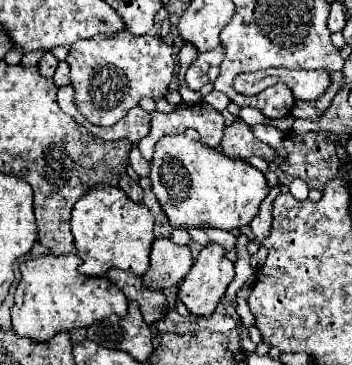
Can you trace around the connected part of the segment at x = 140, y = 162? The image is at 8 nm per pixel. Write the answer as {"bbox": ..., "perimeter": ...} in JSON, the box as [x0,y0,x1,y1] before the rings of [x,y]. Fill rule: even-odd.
{"bbox":[129,147,150,178],"perimeter":[[[136,147],[131,149],[129,164],[132,166],[139,178],[149,177],[150,162],[142,157],[140,151]]]}

